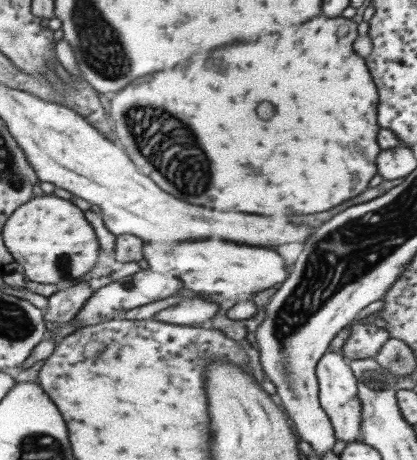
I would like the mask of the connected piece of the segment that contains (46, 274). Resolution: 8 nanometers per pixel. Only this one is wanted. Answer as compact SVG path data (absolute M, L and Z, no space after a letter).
M48 194L33 196L28 202L14 210L4 226L4 244L8 246L14 260L24 268L24 274L31 281L40 284L62 284L78 279L97 263L100 246L93 226L86 220L84 211L71 200Z

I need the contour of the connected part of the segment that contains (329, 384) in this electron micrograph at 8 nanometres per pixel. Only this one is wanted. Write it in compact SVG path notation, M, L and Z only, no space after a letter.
M325 352L315 371L319 385L319 404L329 416L336 440L348 444L361 441L362 404L358 397L358 382L341 353Z

